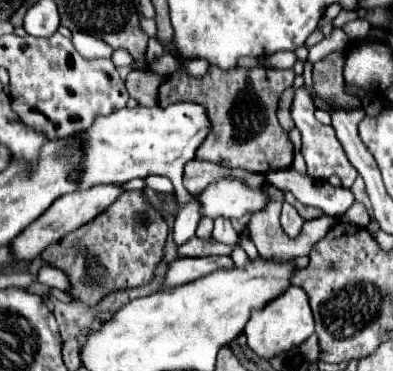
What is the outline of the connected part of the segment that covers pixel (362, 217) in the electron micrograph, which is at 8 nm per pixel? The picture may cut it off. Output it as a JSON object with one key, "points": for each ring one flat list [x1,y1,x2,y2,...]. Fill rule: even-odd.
{"points":[[355,202,347,212,345,216,341,218,341,222,351,222,351,224,357,224,361,228,365,228,369,224,369,212,367,208,361,204,361,202]]}

